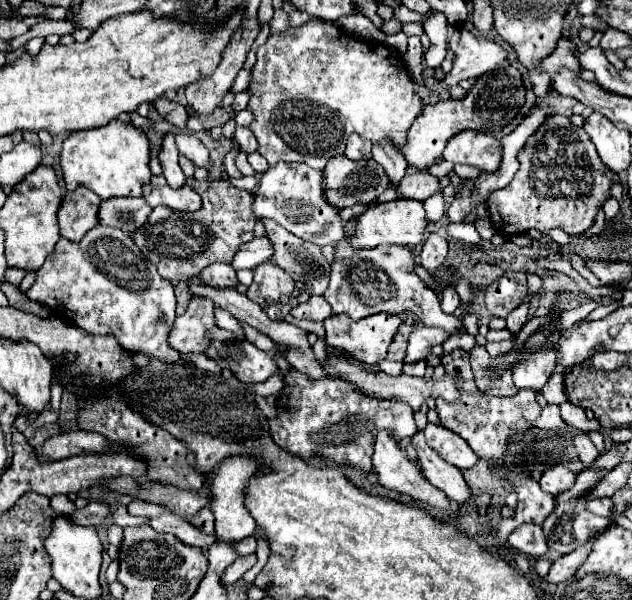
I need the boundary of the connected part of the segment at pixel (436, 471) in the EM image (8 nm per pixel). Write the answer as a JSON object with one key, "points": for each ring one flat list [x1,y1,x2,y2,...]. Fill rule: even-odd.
{"points":[[417,432,413,436,411,442,417,448,417,460,427,476,427,480,437,486,439,490,443,490,451,500,455,500,457,504,463,504,467,500,471,500,471,490,467,486,467,482,461,476,461,470,455,468,453,464,445,462,435,450,431,450,425,444,425,436,423,432]]}

